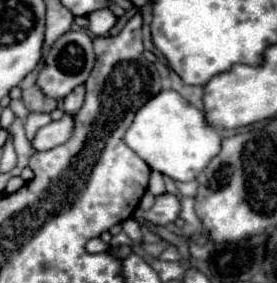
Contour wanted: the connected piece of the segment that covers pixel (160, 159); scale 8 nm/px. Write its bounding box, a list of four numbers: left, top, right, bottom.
[126,91,222,183]

